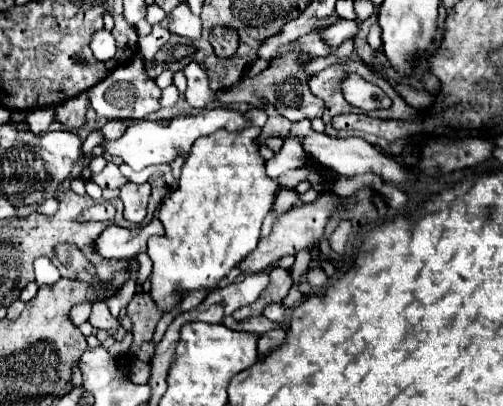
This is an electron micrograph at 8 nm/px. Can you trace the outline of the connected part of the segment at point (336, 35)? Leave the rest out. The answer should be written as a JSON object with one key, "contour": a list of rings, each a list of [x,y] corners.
{"contour":[[[339,18],[333,26],[329,26],[329,30],[323,32],[323,40],[325,40],[329,46],[337,48],[341,42],[345,42],[345,40],[349,40],[349,38],[355,38],[357,30],[359,30],[359,22],[357,22],[357,20]]]}

